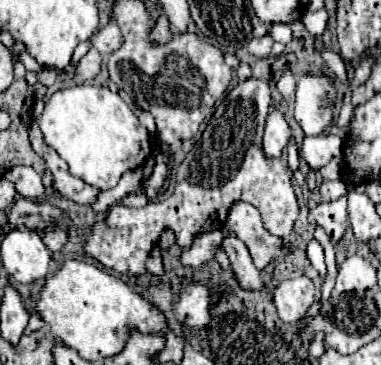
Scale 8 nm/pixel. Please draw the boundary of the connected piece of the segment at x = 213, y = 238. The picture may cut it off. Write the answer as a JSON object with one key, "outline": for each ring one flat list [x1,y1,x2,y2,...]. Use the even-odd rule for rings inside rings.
{"outline":[[213,230,213,232,205,232,195,238,193,246,183,250,181,262,185,266,199,266,209,262,211,258,215,258,215,248,223,248,223,240,231,236,227,230]]}

